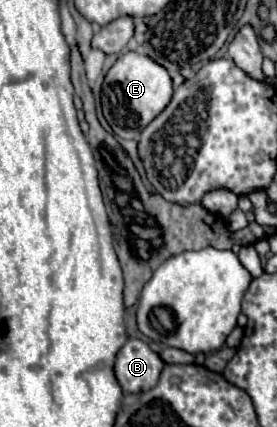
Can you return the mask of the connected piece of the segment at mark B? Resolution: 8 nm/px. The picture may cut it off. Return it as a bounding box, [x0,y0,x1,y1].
[114,338,162,392]

